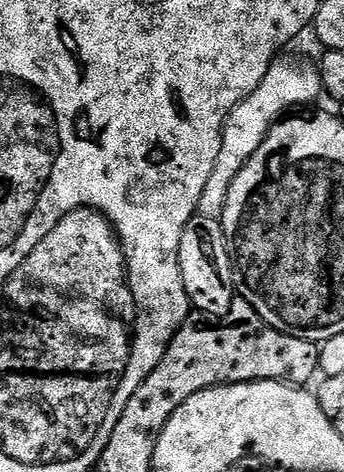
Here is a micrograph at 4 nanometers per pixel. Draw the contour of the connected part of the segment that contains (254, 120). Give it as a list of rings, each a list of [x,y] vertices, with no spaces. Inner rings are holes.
[[[276,58],[269,73],[265,73],[261,85],[257,85],[257,89],[253,89],[253,93],[249,93],[249,97],[245,97],[245,101],[241,101],[241,105],[237,105],[229,113],[223,126],[221,153],[217,153],[217,165],[201,193],[198,214],[222,220],[225,201],[229,197],[229,189],[237,173],[241,173],[253,153],[261,149],[271,128],[290,112],[287,111],[290,107],[306,108],[303,107],[306,103],[311,103],[318,95],[324,94],[319,69],[314,62],[303,63],[299,67],[297,60],[283,58]]]

